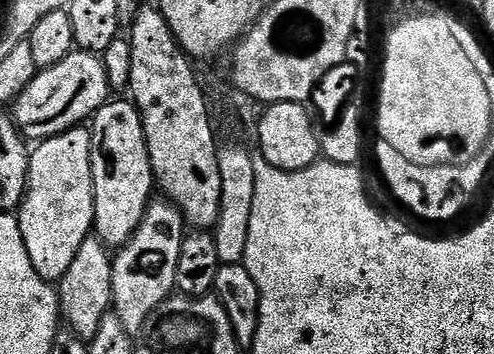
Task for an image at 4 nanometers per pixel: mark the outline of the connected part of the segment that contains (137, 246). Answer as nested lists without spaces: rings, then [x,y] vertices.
[[[158,198],[146,207],[142,225],[134,231],[134,237],[117,249],[113,257],[112,308],[132,334],[146,325],[148,318],[164,301],[175,295],[176,262],[180,262],[183,235],[184,221],[181,212],[169,200]]]

